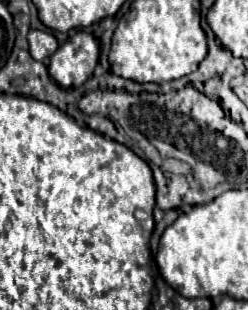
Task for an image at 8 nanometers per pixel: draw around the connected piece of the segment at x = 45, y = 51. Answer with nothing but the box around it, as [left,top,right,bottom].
[28,30,58,60]

